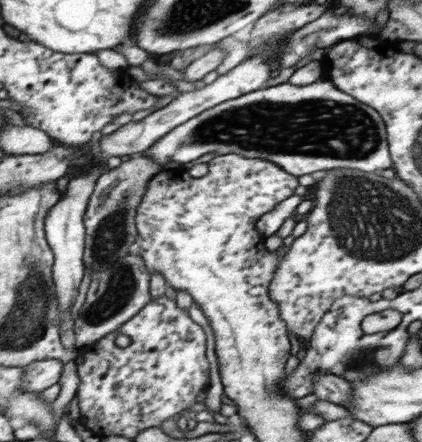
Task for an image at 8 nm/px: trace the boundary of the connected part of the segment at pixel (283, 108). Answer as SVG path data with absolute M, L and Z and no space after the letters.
M320 77L306 86L281 83L226 101L178 126L146 152L162 165L186 169L194 162L217 155L242 154L246 158L260 158L274 162L294 176L318 171L350 168L362 172L382 172L393 166L389 150L388 127L374 107L358 101L339 90L329 78Z

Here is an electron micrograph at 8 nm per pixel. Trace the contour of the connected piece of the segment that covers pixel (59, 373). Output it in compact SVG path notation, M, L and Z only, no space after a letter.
M62 360L36 361L26 367L25 392L44 392L58 384L64 378L64 362Z

